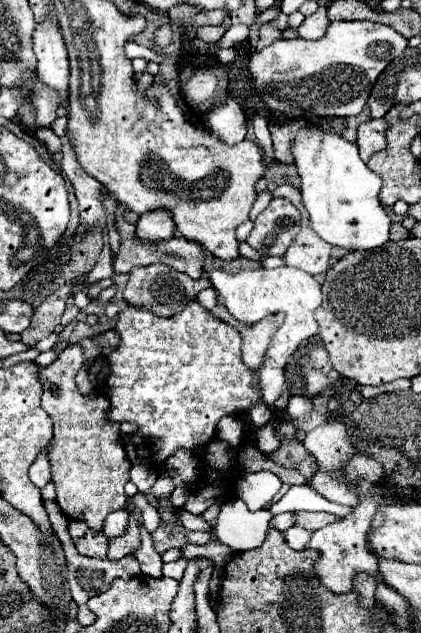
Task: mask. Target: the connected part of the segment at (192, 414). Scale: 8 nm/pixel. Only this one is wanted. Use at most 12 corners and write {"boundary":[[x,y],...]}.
{"boundary":[[196,300],[126,304],[110,420],[154,466],[202,456],[222,416],[270,422],[240,334]]}

